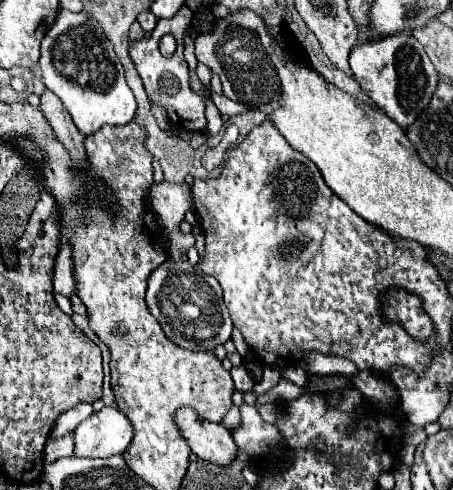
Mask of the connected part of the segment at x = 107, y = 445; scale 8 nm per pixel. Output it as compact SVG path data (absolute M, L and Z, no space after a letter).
M117 407L91 413L73 433L77 457L123 455L133 439L133 427Z

